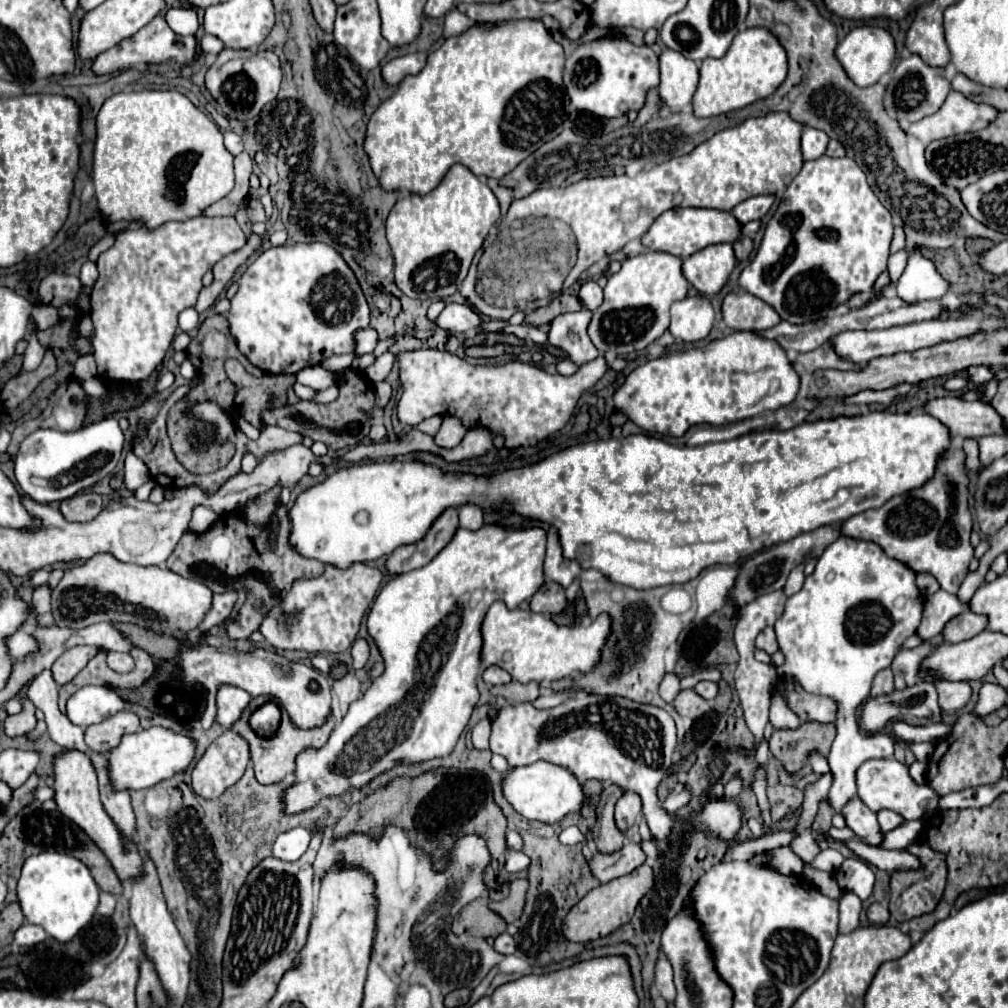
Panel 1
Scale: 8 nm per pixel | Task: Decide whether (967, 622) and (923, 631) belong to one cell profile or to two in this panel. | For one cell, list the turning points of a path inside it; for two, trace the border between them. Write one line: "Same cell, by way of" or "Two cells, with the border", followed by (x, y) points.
Two cells, with the border (941, 634), (943, 627), (945, 627), (945, 625), (953, 617), (956, 617), (957, 615), (960, 615), (963, 611), (968, 610)

